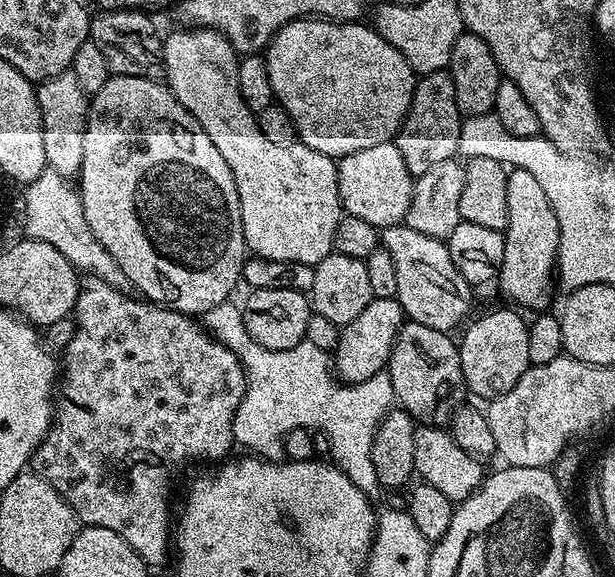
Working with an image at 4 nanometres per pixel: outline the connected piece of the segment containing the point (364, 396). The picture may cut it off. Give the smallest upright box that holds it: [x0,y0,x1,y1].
[205,300,396,496]

